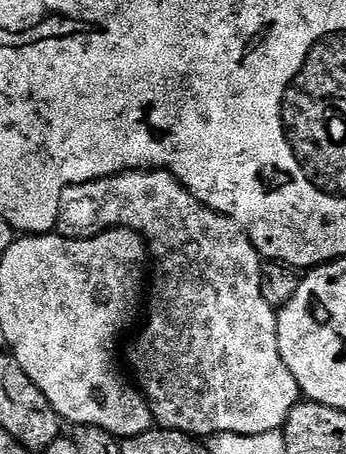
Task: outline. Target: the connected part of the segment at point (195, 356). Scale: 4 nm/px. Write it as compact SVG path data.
M140 170L138 172L122 172L116 176L106 176L93 182L84 184L70 184L61 194L59 207L59 220L55 224L55 232L70 240L88 240L108 232L110 228L128 228L138 236L142 236L147 243L147 251L153 261L153 279L149 284L149 304L151 300L151 313L147 316L147 325L131 352L131 364L135 367L134 379L137 387L147 399L151 408L154 423L160 428L169 428L173 432L186 432L188 436L206 438L217 434L269 434L282 429L289 414L300 403L301 393L297 378L289 372L285 364L279 345L279 317L277 309L269 302L265 302L263 293L263 264L259 251L251 245L251 240L243 231L243 227L233 223L228 216L206 208L197 198L193 198L191 191L176 178L172 172L162 170Z

